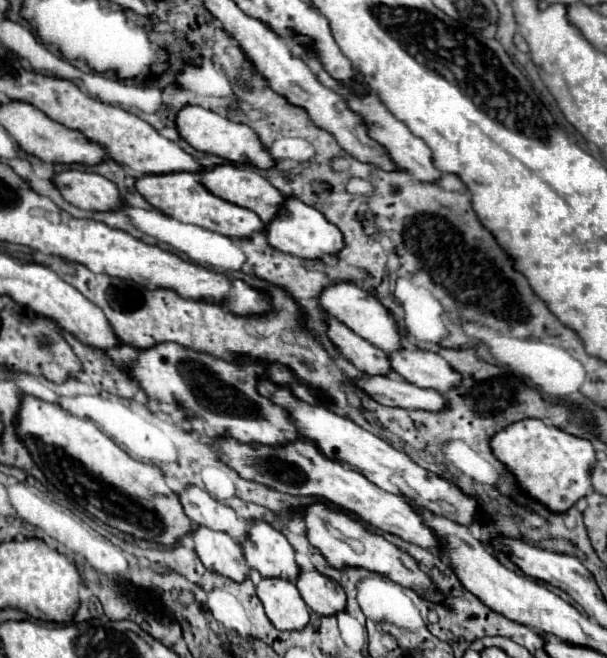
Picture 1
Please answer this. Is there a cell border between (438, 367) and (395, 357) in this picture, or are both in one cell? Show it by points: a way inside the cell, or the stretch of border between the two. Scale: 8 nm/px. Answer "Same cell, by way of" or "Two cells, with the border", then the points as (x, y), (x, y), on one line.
Same cell, by way of (409, 366)

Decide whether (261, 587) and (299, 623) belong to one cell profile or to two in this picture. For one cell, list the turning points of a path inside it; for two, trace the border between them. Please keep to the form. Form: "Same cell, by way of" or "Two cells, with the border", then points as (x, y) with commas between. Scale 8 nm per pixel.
Same cell, by way of (286, 601)

